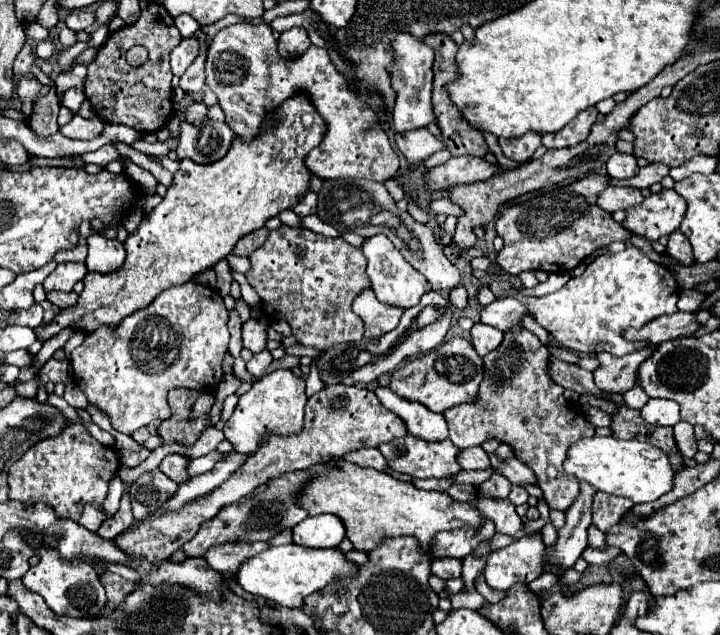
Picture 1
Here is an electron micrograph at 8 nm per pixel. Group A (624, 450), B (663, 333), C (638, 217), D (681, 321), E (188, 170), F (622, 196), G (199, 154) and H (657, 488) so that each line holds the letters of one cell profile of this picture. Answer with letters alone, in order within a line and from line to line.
A H
B D
C
E
F
G

